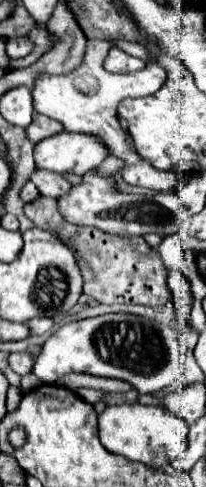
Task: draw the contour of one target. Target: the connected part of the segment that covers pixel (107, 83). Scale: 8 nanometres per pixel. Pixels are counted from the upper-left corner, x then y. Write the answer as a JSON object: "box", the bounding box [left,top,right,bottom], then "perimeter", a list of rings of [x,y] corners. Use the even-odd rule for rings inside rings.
{"box":[32,40,180,192],"perimeter":[[[88,40],[86,56],[80,68],[76,68],[70,74],[62,74],[62,76],[40,76],[32,90],[34,108],[36,112],[58,120],[66,132],[100,136],[102,144],[108,148],[108,154],[124,162],[120,170],[120,178],[126,184],[150,188],[154,192],[172,192],[178,188],[180,176],[170,170],[166,172],[158,170],[148,160],[142,160],[142,156],[138,156],[138,150],[128,142],[128,132],[122,130],[116,120],[118,104],[124,98],[138,98],[138,96],[148,96],[148,94],[158,92],[158,88],[162,88],[166,80],[166,70],[160,64],[152,62],[152,64],[146,64],[144,70],[134,72],[134,80],[132,80],[132,74],[110,74],[102,68],[110,46],[112,44],[104,40]]]}

